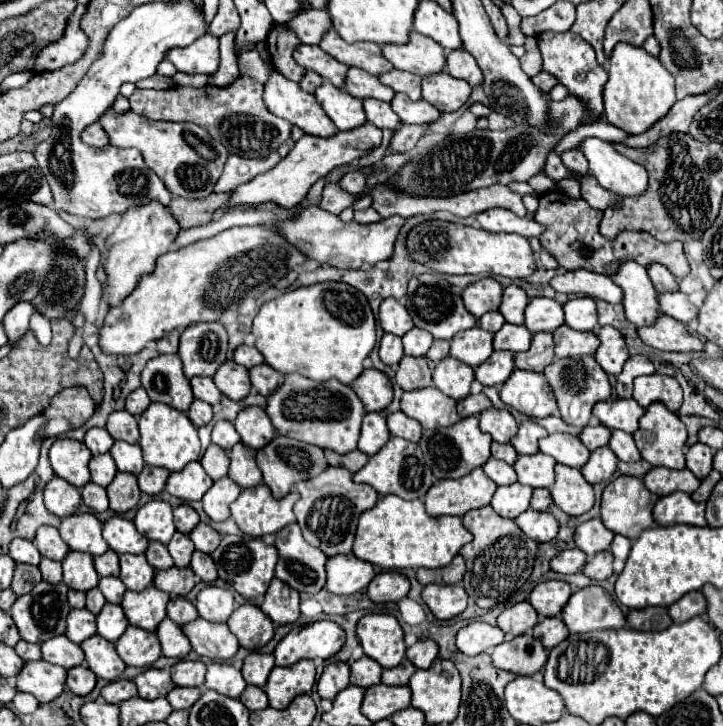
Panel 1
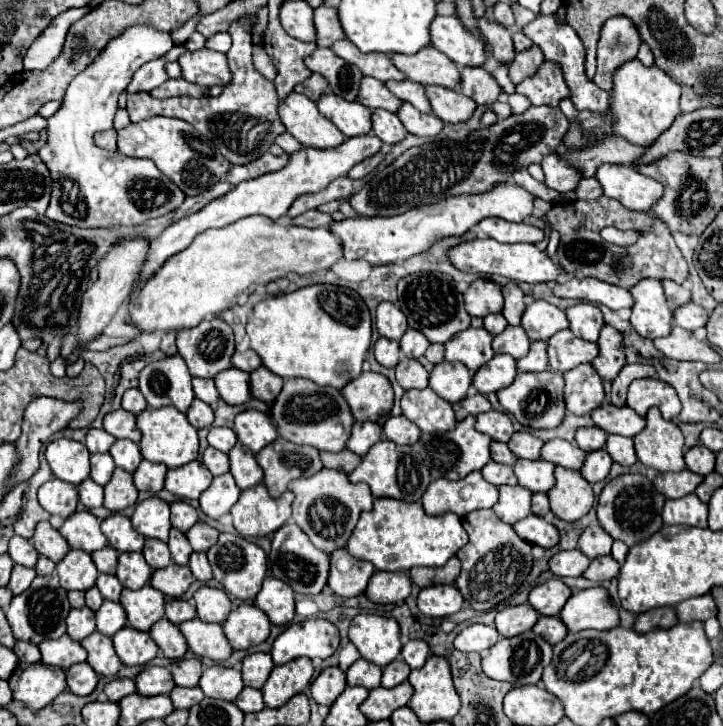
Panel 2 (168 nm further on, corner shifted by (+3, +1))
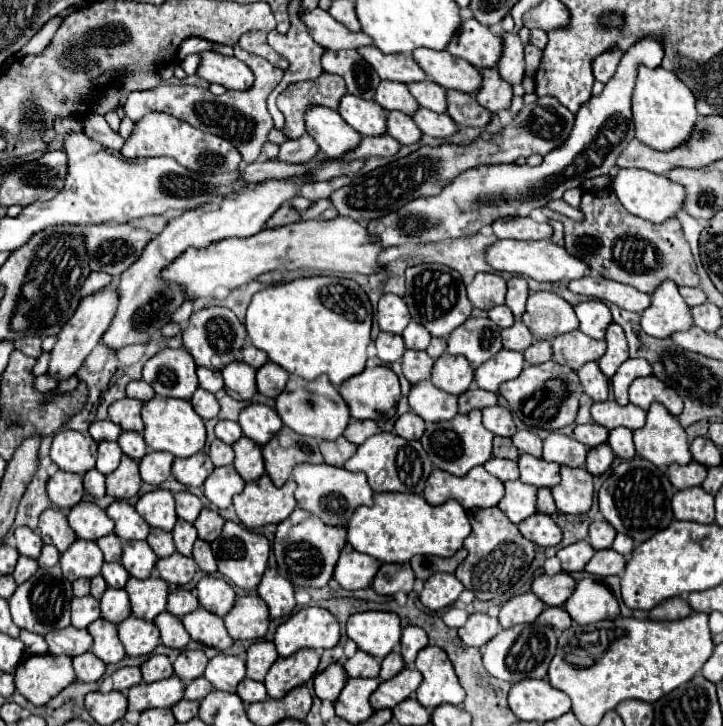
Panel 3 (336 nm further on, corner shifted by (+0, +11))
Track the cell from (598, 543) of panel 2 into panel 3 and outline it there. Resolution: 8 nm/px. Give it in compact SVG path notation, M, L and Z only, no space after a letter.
M593 520L591 528L589 528L589 544L595 550L605 550L611 548L613 540L615 540L615 528L607 522L607 520Z

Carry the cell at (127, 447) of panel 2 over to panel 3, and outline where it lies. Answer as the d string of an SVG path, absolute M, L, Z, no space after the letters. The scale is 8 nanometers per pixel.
M121 432L117 442L119 442L123 454L133 460L141 460L147 454L147 444L145 444L143 436L137 432Z

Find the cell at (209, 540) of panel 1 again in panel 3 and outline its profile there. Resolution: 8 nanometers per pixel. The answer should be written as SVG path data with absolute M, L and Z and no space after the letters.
M203 508L199 518L193 522L193 526L199 532L199 538L205 540L205 542L213 542L221 534L223 524L225 524L225 520L217 512L207 510L207 508Z

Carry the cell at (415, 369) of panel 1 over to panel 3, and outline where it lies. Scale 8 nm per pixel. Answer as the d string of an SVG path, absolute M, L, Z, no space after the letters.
M407 350L403 354L403 376L411 384L417 384L421 380L429 380L431 378L431 368L433 368L433 360L429 358L427 352Z

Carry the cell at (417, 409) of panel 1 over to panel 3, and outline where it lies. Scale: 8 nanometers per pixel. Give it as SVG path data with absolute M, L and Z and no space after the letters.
M425 380L411 386L409 406L425 422L445 422L457 414L457 396L447 394L435 388L431 380Z

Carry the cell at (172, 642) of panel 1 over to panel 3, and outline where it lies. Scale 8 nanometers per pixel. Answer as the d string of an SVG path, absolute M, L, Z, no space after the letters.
M161 612L153 622L155 622L155 624L159 626L159 630L161 630L161 640L163 640L163 644L169 646L169 648L179 648L179 650L181 650L181 648L185 648L187 642L191 640L189 634L187 634L187 630L183 628L181 620L179 620L177 616L169 614L169 612Z

